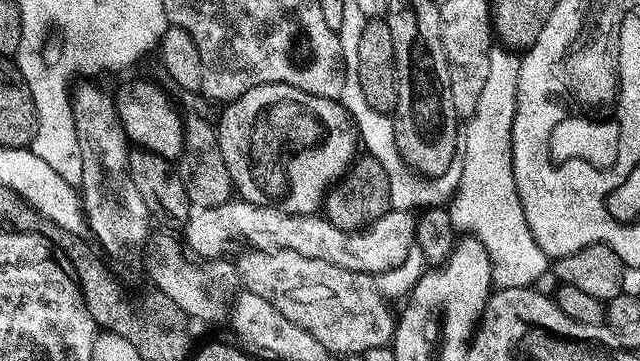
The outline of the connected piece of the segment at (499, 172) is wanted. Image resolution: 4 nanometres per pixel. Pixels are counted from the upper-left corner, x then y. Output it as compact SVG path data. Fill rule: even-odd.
M492 46L489 55L489 74L486 76L485 85L482 86L482 92L477 100L477 107L473 111L472 115L465 119L466 130L466 142L465 142L465 163L462 170L462 176L460 184L457 185L456 193L452 197L449 210L451 213L451 224L454 225L456 232L462 233L464 236L473 238L483 247L484 253L487 255L487 259L490 263L490 278L492 284L496 288L501 287L529 287L538 284L538 279L543 274L548 274L549 271L549 256L537 245L537 241L533 237L529 225L525 221L525 215L521 209L521 201L517 197L517 185L513 181L513 161L511 160L511 130L513 129L513 117L515 116L515 109L517 107L517 77L519 76L519 60L520 56L516 52L502 46Z

